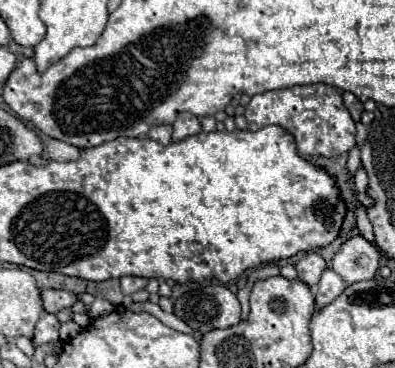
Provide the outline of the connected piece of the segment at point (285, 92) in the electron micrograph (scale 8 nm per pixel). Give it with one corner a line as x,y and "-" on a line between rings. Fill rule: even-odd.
311,84
311,92
315,92
315,96
307,96
307,86
291,86
253,96
244,113
249,130
259,130
271,124
281,126
295,138
297,152
305,156
335,156
348,152
356,145
356,128
341,102
341,94
327,84

